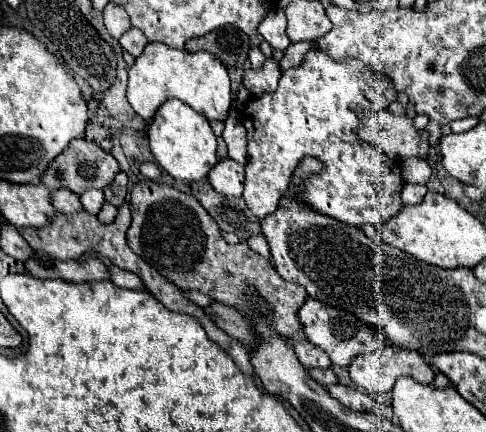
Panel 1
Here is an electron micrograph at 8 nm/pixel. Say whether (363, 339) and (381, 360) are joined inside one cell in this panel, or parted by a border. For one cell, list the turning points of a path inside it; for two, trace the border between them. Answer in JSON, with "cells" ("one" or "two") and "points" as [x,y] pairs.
{"cells":"two","points":[[349,366],[351,365],[353,358],[356,358],[361,354],[382,350],[383,348],[386,348],[388,345]]}

